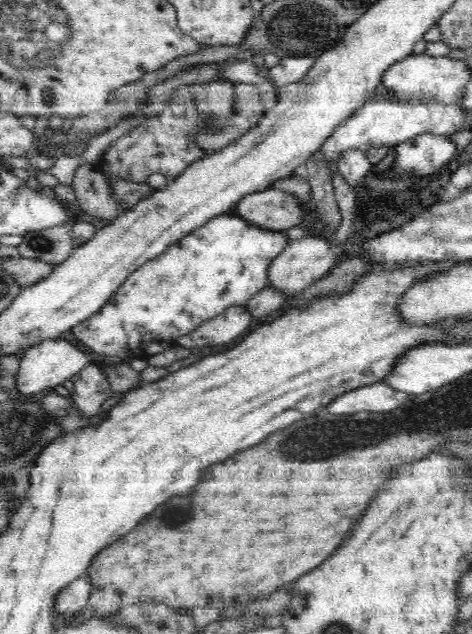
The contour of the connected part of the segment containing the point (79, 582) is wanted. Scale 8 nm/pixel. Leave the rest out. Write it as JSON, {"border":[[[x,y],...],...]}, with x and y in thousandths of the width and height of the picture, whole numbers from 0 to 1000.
{"border":[[[176,907],[136,924],[114,946],[117,975],[138,975],[165,967],[186,948],[197,931],[189,910]]]}

